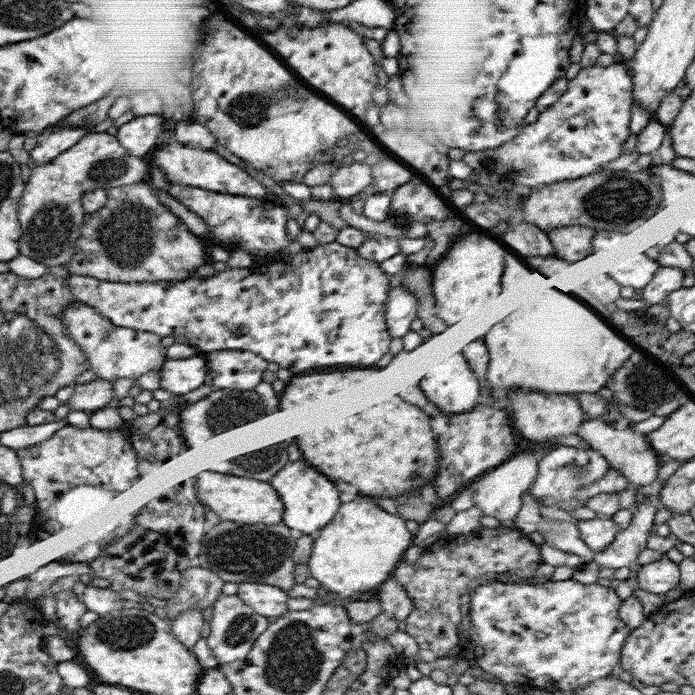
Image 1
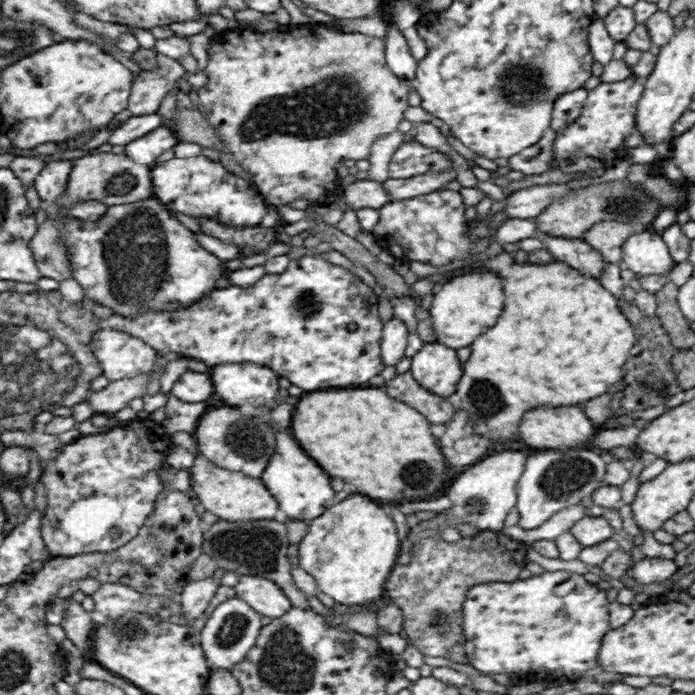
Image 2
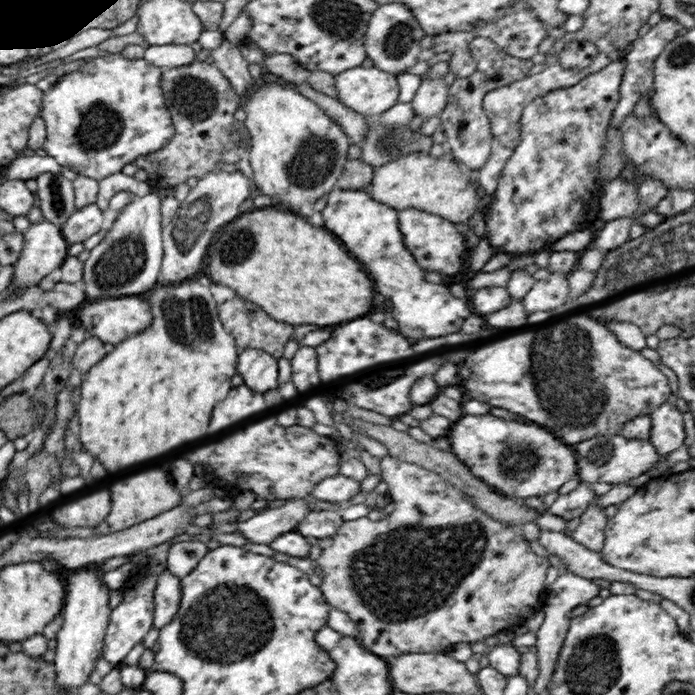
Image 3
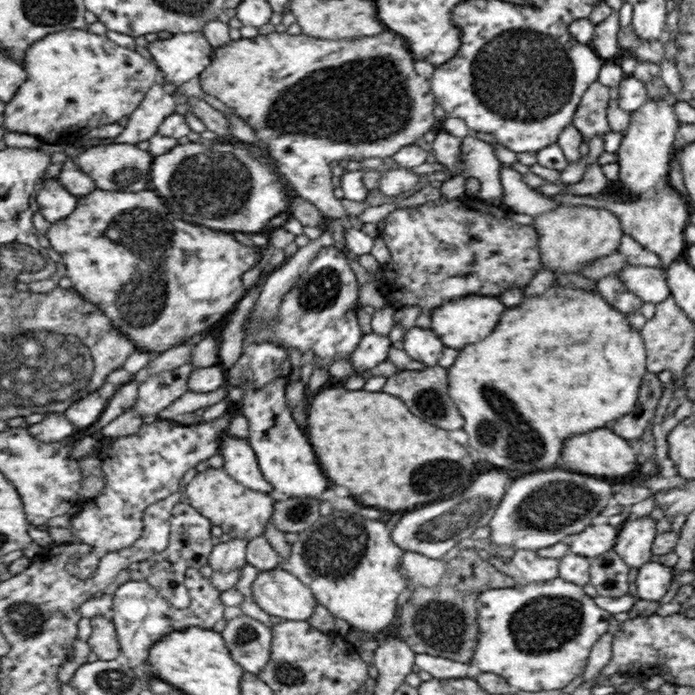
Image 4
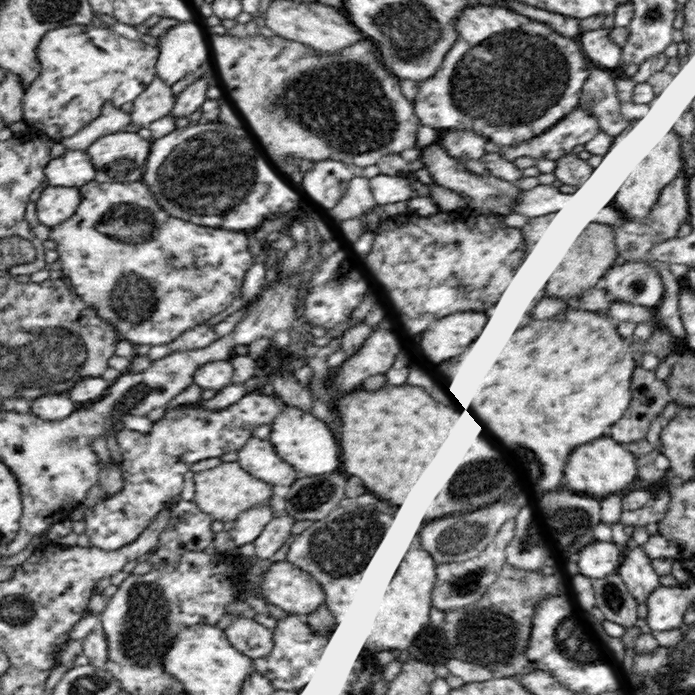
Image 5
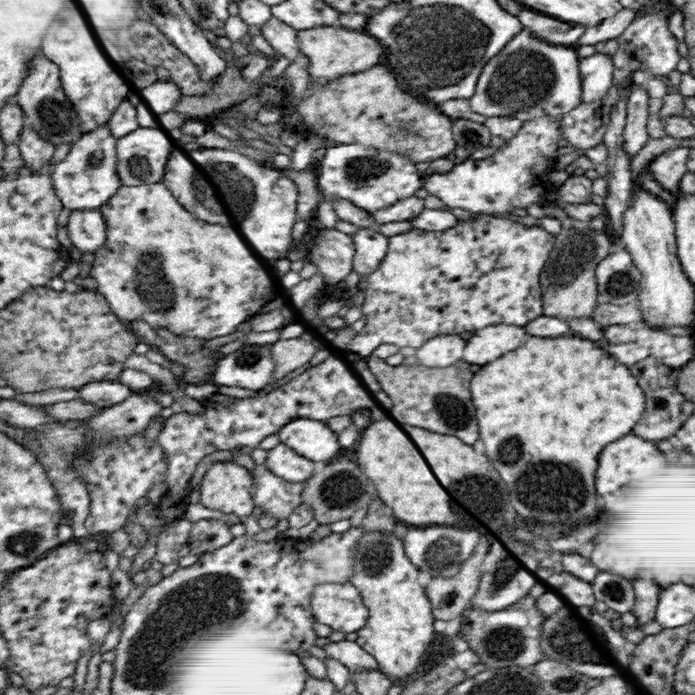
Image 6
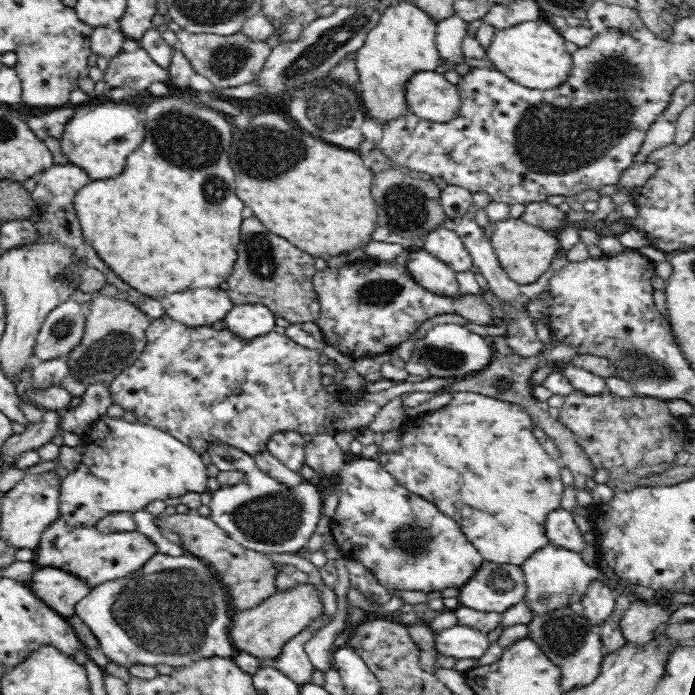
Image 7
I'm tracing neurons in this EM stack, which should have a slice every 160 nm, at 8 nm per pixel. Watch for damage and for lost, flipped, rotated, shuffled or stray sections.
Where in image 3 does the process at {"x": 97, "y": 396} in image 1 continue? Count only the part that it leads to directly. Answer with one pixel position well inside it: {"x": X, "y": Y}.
{"x": 548, "y": 293}

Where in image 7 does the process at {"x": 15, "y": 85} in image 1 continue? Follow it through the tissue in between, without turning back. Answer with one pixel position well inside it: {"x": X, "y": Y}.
{"x": 519, "y": 692}

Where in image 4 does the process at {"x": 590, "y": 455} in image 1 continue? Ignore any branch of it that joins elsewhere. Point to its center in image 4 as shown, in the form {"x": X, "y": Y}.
{"x": 537, "y": 510}

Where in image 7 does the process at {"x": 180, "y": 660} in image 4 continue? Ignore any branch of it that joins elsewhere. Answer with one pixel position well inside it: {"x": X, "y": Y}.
{"x": 533, "y": 54}

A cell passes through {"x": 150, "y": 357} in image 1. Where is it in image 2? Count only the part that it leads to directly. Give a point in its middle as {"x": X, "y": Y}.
{"x": 123, "y": 357}

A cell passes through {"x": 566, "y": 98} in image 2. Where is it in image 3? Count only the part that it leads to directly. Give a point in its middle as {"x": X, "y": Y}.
{"x": 167, "y": 593}

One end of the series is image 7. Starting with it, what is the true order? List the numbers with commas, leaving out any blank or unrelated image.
7, 6, 5, 4, 3, 2, 1

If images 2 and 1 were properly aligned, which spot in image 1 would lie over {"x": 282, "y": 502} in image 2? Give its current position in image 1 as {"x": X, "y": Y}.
{"x": 289, "y": 509}

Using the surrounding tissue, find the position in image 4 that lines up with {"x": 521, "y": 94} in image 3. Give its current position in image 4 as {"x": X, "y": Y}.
{"x": 135, "y": 551}

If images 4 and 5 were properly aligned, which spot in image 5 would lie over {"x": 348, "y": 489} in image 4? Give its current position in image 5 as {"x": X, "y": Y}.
{"x": 360, "y": 478}

